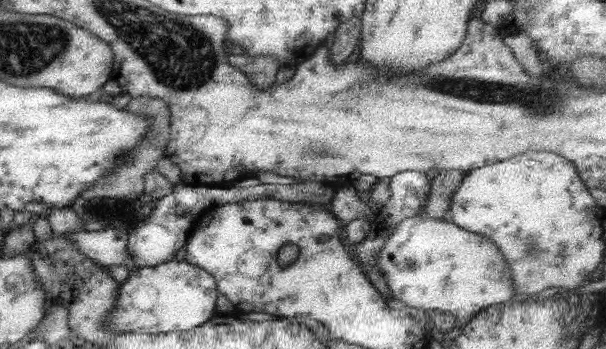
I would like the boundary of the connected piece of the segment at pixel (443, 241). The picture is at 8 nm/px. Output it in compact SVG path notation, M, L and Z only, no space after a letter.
M420 212L401 220L400 224L396 224L392 232L388 233L388 239L379 250L375 263L384 277L392 299L409 307L410 311L422 308L426 312L434 309L448 313L454 316L456 324L461 325L488 307L514 300L513 280L498 248L489 238L465 232L452 224L450 219L436 220L430 216L421 216Z

